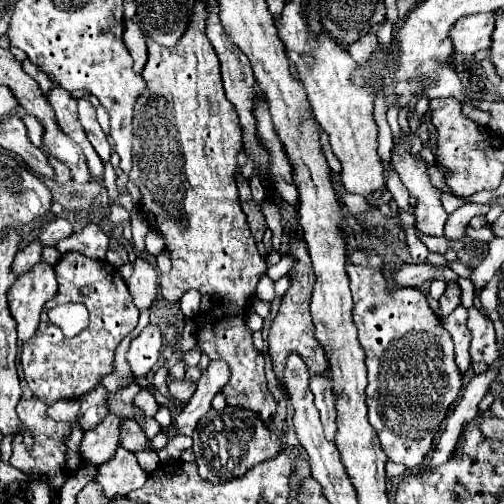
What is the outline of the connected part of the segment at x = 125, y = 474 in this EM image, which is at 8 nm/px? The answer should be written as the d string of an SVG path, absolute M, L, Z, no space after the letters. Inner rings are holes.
M117 449L115 457L99 465L95 481L101 483L105 495L109 497L123 497L129 491L141 487L147 481L147 473L139 465L137 457L127 449Z

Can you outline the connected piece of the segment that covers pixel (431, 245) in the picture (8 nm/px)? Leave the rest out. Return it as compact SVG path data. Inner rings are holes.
M416 227L415 234L427 246L430 252L438 252L444 255L448 250L458 252L466 249L466 246L461 241L449 241L445 236L429 236L421 232Z

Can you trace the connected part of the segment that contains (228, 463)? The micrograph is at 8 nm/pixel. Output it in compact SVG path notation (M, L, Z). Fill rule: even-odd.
M227 405L221 411L207 411L201 421L197 423L195 435L193 435L193 451L195 461L199 465L201 477L207 481L231 481L233 477L243 477L251 467L257 463L263 463L267 459L273 459L279 453L281 437L277 437L269 425L259 417L259 413L251 409L241 409Z

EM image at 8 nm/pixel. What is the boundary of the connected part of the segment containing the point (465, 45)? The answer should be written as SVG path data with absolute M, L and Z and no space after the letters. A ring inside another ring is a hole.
M477 13L461 17L449 29L451 43L459 53L477 53L479 49L491 47L493 25L495 25L493 13Z

